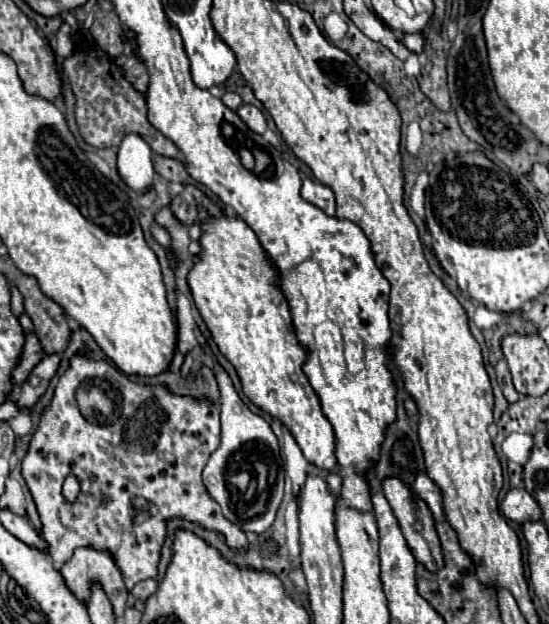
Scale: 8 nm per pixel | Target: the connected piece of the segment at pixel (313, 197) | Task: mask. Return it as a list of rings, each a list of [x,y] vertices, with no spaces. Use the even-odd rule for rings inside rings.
[[[306,178],[302,182],[302,198],[314,206],[318,206],[320,210],[324,210],[328,216],[334,216],[336,214],[336,202],[334,202],[334,192],[320,184],[318,180],[312,180],[312,178]]]

